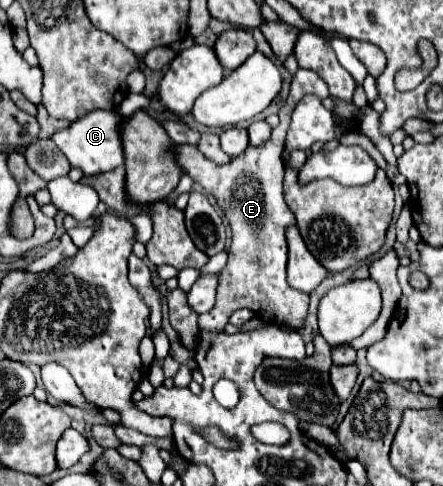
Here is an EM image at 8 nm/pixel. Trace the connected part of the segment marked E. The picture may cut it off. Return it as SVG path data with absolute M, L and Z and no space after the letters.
M299 68L293 76L289 96L279 110L281 124L273 128L271 138L261 146L249 146L241 156L233 158L229 164L217 166L207 160L197 148L191 146L175 146L177 164L183 174L189 174L195 182L199 182L205 192L213 194L219 202L219 208L225 212L231 226L231 246L227 266L219 272L217 300L213 310L199 316L199 328L209 332L225 330L227 316L237 308L249 308L257 314L259 320L287 328L301 328L309 308L309 294L293 290L287 284L287 238L285 232L291 224L295 224L295 216L289 212L283 200L283 144L285 134L291 122L291 112L295 104L305 96L315 94L319 98L327 98L329 90L323 78L319 78L311 70Z

